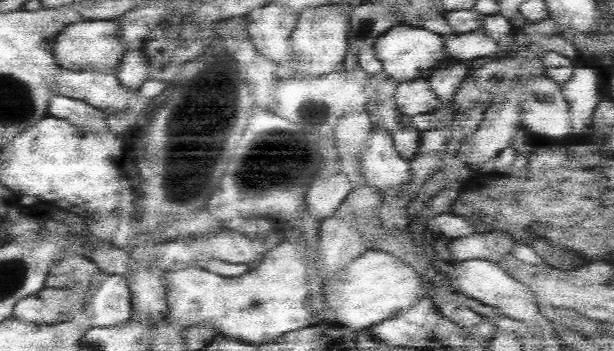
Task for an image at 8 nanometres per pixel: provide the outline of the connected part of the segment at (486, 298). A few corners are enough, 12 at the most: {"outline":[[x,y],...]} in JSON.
{"outline":[[492,260],[456,262],[470,298],[518,324],[538,316],[530,288]]}

